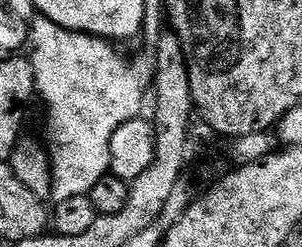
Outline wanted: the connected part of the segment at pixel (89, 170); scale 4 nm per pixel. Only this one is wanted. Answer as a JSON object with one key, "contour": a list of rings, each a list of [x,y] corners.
{"contour":[[[44,17],[34,18],[27,43],[30,48],[33,46],[31,62],[35,91],[49,110],[47,150],[53,164],[52,198],[62,203],[67,197],[89,195],[96,182],[110,174],[111,137],[115,137],[115,129],[142,114],[141,106],[145,103],[145,94],[150,94],[155,74],[154,56],[141,55],[132,63],[113,48],[116,46],[110,40],[85,35],[82,31],[68,31]]]}

